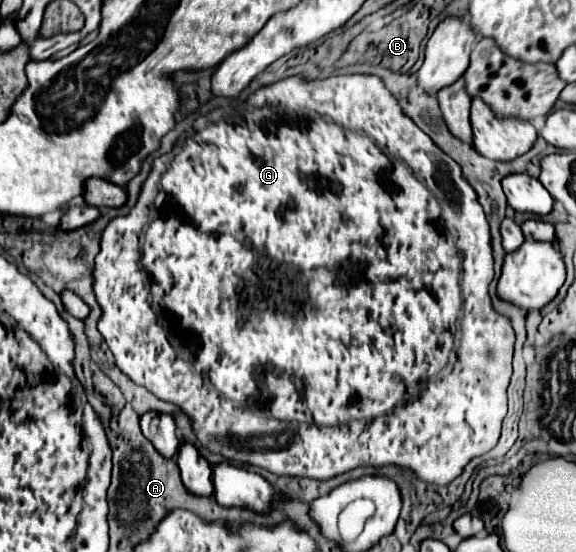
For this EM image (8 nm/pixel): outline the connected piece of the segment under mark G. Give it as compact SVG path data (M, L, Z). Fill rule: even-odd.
M353 74L305 82L301 76L293 76L257 92L259 98L255 94L249 96L249 104L245 102L239 106L243 112L239 112L233 122L231 118L213 122L187 138L185 148L173 158L173 164L170 164L172 154L156 158L131 214L109 222L101 238L101 252L95 258L93 272L95 296L103 308L97 328L121 372L135 384L145 386L159 400L179 406L193 420L201 444L229 460L249 462L267 468L273 474L315 480L329 480L359 466L393 464L411 468L421 480L429 480L431 484L449 484L449 480L455 480L463 472L471 458L489 452L497 444L501 422L507 414L507 384L513 370L511 358L515 332L509 320L493 310L487 292L493 280L493 256L485 212L481 204L477 204L473 188L463 180L459 166L449 156L441 154L429 136L401 112L397 100L393 100L381 78ZM295 112L309 112L309 116L315 118L297 118ZM375 180L385 194L375 194ZM143 234L145 242L141 246L139 240ZM457 320L463 348L457 348L453 370L441 378L437 374L445 368L447 356L453 350L453 330Z

